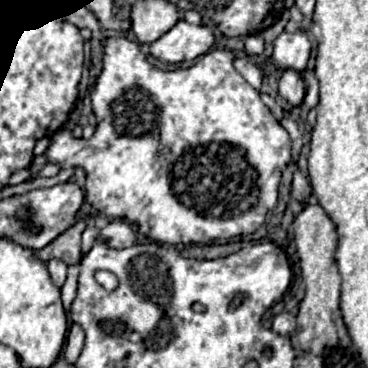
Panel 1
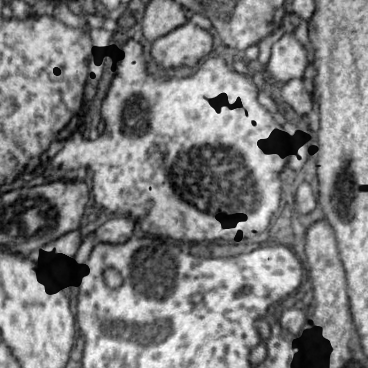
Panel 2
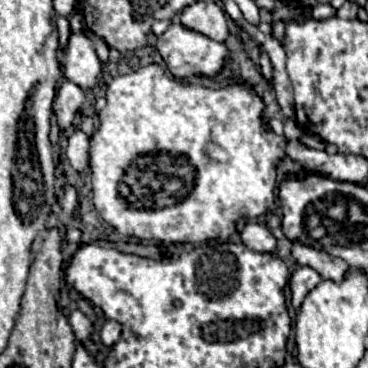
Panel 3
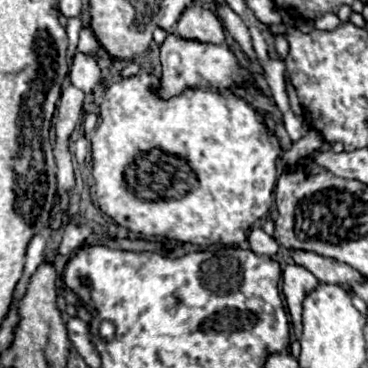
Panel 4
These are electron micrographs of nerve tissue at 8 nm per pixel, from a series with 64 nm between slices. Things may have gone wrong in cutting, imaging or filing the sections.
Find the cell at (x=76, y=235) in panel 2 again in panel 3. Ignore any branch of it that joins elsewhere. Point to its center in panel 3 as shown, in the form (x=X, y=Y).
(x=328, y=267)

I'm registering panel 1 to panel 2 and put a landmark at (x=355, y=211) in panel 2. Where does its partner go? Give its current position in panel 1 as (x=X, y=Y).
(x=348, y=206)

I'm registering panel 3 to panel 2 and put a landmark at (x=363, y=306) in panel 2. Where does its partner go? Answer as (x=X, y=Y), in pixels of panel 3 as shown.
(x=10, y=303)

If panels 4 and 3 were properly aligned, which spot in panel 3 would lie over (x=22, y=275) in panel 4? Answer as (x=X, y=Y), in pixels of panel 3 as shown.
(x=23, y=273)

